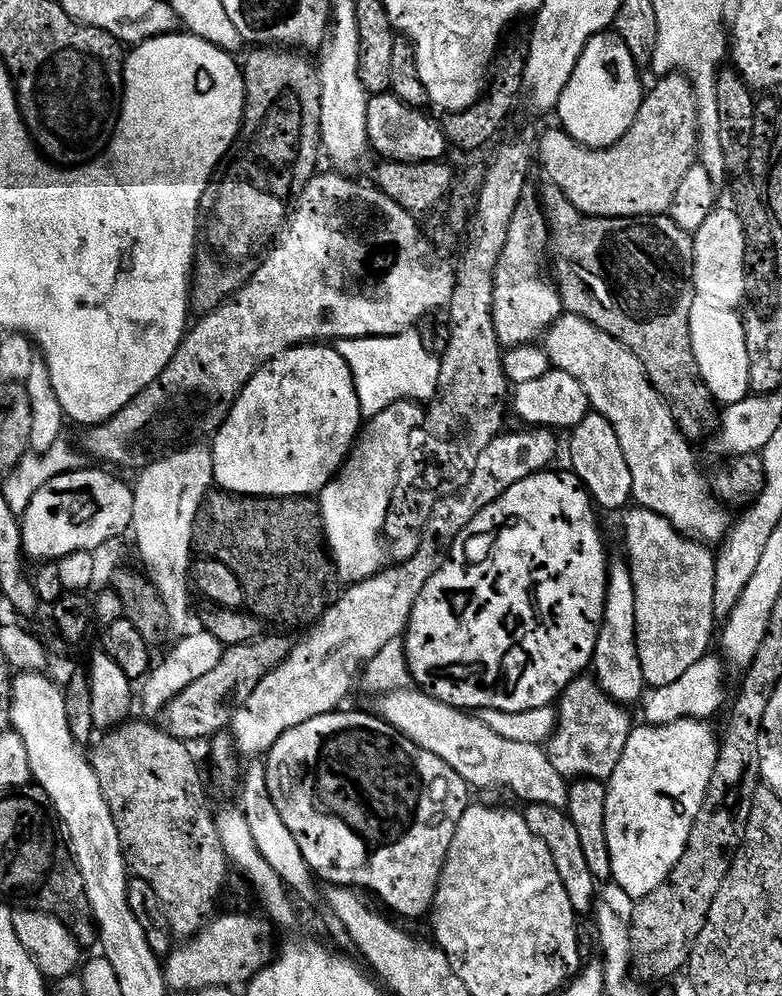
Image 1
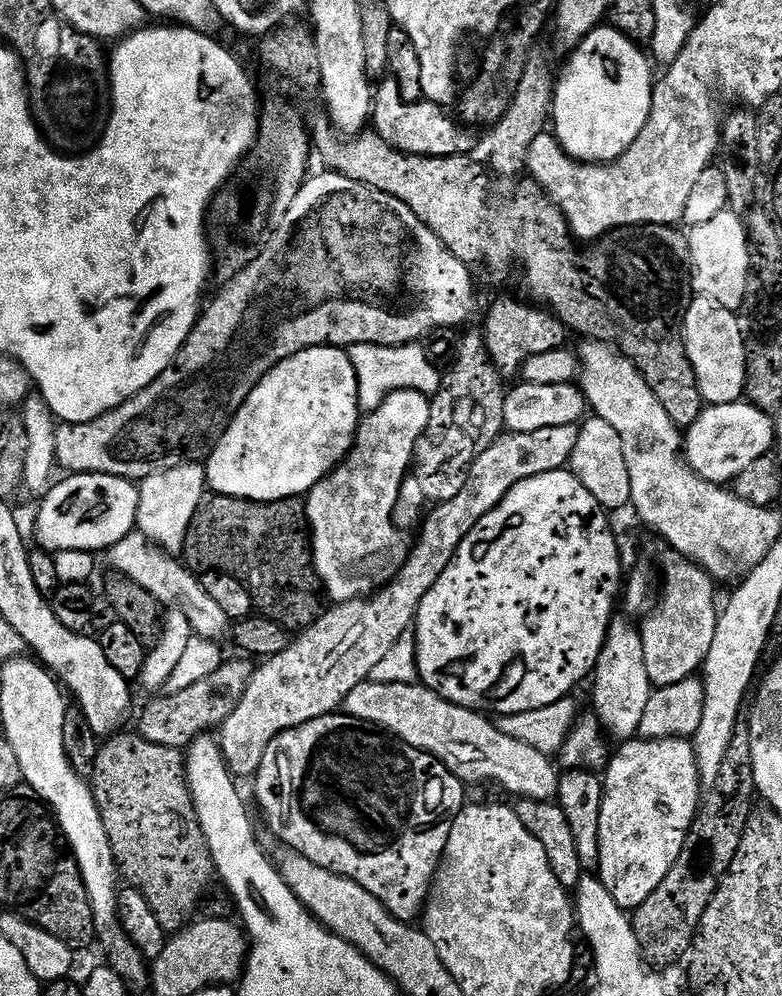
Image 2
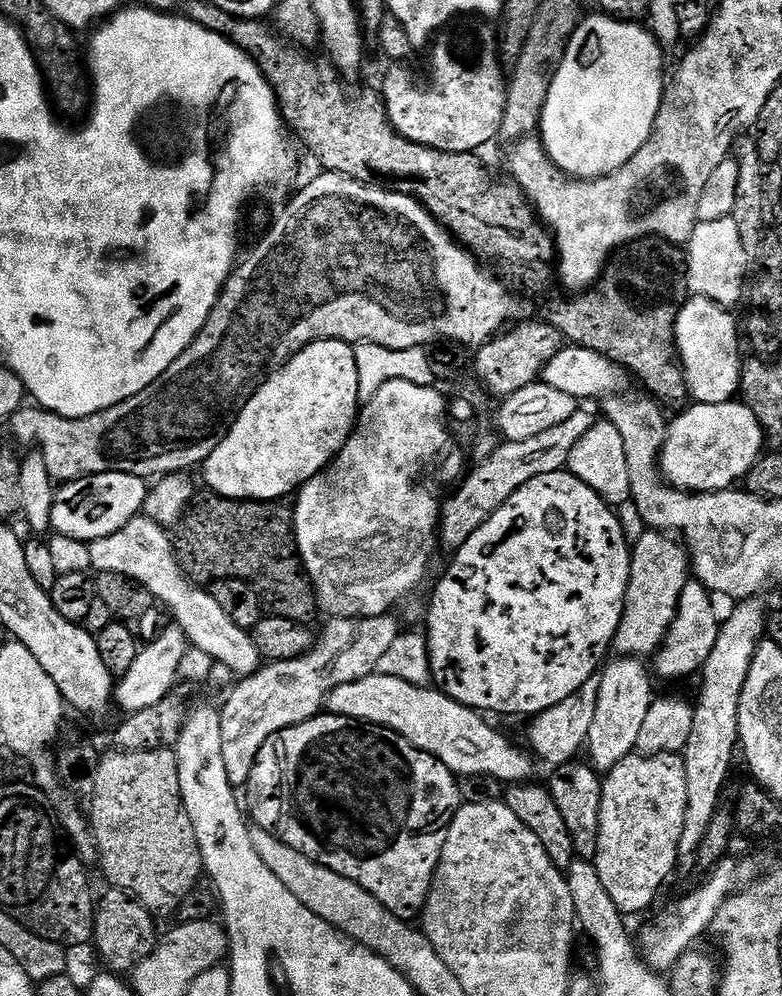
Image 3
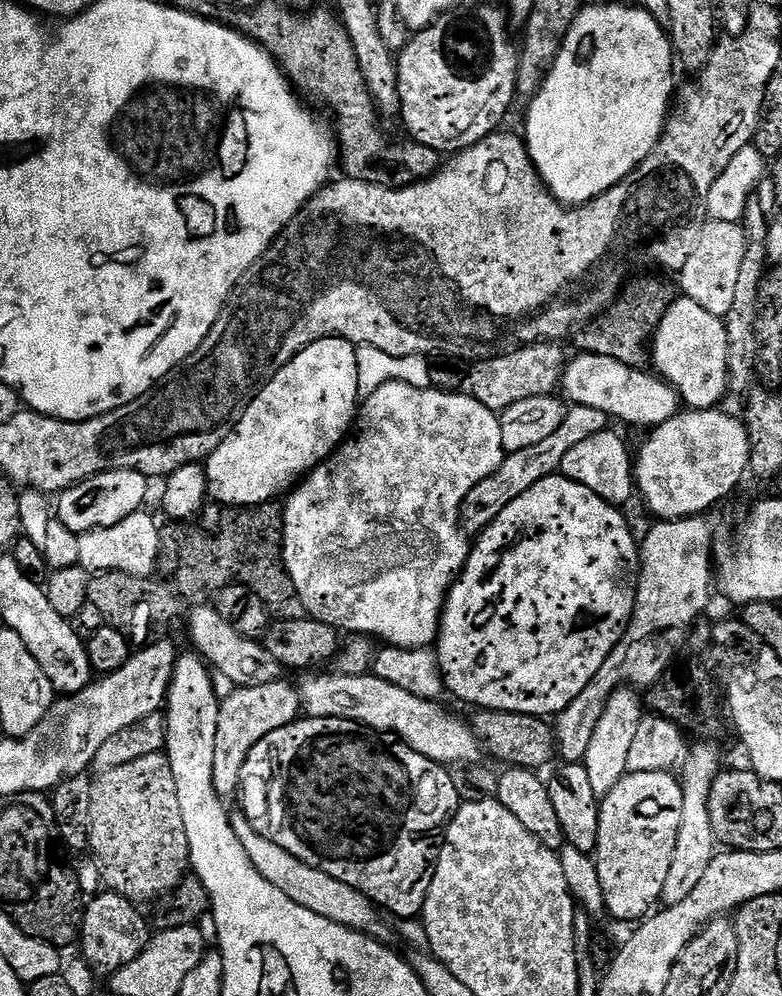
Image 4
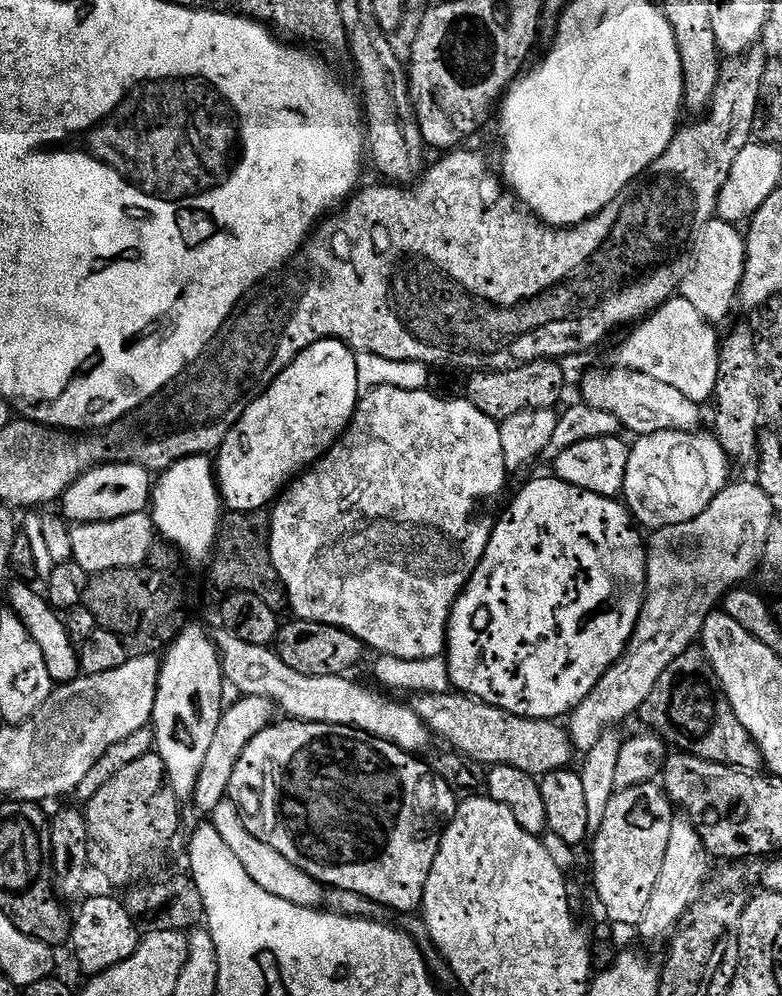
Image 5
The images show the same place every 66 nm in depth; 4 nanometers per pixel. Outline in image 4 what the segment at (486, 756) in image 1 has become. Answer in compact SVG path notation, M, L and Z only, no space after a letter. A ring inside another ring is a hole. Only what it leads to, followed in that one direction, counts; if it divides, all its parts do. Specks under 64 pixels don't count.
M371 674L335 675L316 676L299 685L302 708L308 716L357 720L365 728L375 728L381 734L395 734L435 764L474 764L481 759L482 745L475 732L465 721L463 724L458 717L451 716L443 708L443 703L418 698L410 694L410 690L392 686L390 682Z

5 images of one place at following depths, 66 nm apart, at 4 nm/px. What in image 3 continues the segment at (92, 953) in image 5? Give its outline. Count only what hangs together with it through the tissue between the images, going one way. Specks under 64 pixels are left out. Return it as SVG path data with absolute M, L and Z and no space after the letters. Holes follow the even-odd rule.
M108 890L101 900L99 897L92 938L103 967L112 974L131 973L132 969L138 967L156 948L158 931L156 932L155 923L157 924L157 921L152 913L146 911L127 892Z

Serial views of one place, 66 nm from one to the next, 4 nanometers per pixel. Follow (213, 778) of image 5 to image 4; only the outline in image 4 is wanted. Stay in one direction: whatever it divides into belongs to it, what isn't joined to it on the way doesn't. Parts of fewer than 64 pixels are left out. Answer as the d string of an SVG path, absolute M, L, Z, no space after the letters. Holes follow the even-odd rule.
M284 678L253 688L236 688L232 692L221 701L214 742L214 786L222 798L229 798L240 788L242 766L250 750L254 750L254 746L262 742L266 734L292 723L302 712L299 691L295 687L291 688Z

